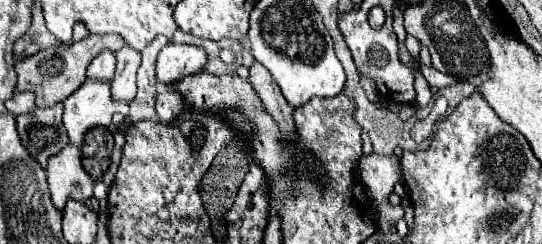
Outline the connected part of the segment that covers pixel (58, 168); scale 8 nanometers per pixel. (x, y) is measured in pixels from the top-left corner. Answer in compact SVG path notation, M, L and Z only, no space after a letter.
M68 145L58 155L52 155L48 159L46 179L52 203L60 211L64 209L68 199L78 199L80 203L84 203L86 199L92 197L94 181L82 167L78 147Z

